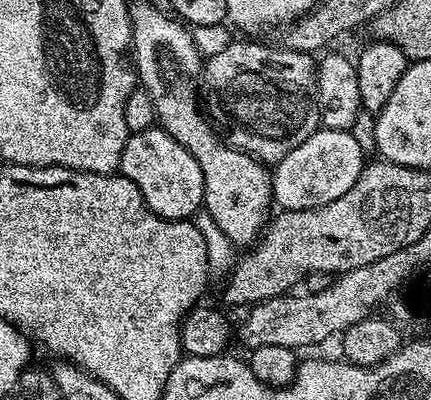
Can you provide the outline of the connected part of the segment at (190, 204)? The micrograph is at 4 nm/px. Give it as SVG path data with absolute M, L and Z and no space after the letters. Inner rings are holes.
M163 128L129 134L126 148L122 148L119 173L129 178L142 192L142 200L159 218L188 220L204 205L204 181L198 160L174 140Z

